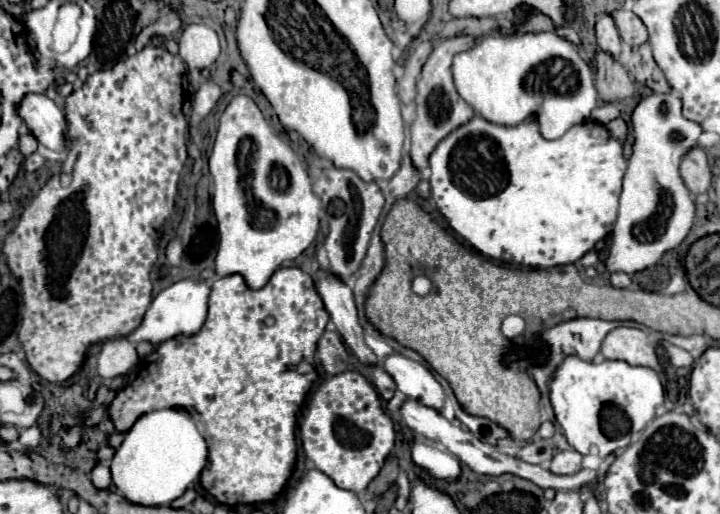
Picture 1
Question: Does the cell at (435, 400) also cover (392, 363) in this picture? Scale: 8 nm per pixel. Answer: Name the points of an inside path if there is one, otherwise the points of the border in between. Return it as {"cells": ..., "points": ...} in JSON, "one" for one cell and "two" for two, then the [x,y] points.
{"cells":"one","points":[[429,385]]}

